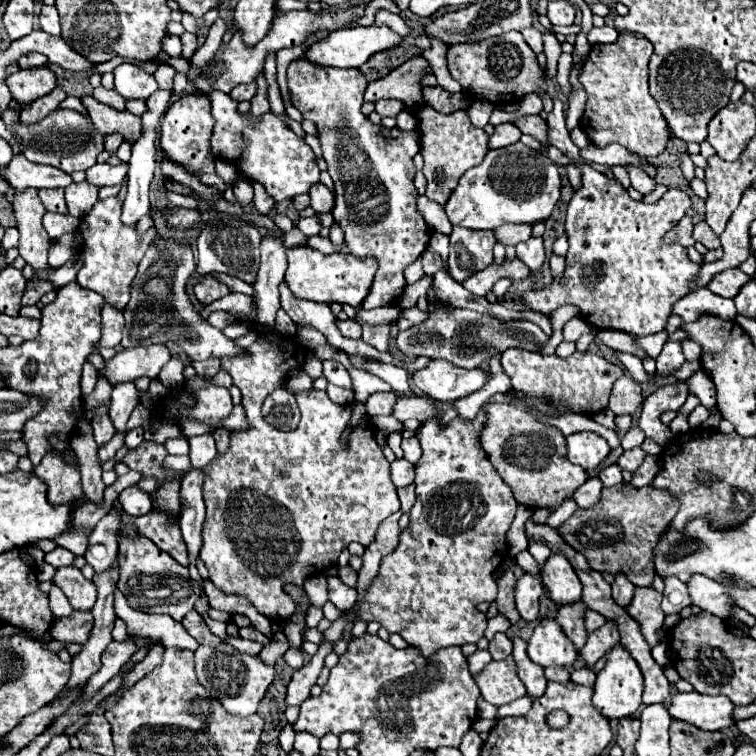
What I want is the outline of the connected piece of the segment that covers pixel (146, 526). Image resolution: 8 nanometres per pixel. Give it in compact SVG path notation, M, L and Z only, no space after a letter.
M153 508L149 514L145 514L141 518L131 518L129 514L121 516L121 526L125 526L125 524L133 524L143 536L153 540L161 550L165 550L177 562L181 562L185 568L189 568L189 554L187 554L187 546L181 536L177 518L169 518L167 514Z

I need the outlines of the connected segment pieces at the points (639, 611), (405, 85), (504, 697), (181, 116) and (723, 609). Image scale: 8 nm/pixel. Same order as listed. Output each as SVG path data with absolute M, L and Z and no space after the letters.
M635 588L635 596L633 602L627 606L627 612L633 620L639 622L641 632L645 636L645 640L649 642L649 646L659 644L659 628L663 626L663 610L661 606L661 598L663 594L657 592L655 588Z
M415 56L395 68L391 74L387 74L381 80L369 82L365 90L365 102L377 102L381 98L395 98L405 102L411 110L417 108L417 104L423 104L423 76L433 74L431 64L423 56Z
M507 656L505 660L491 660L479 674L475 674L475 682L481 696L493 706L503 706L525 696L525 686L517 676L513 656Z
M189 94L171 104L171 108L165 112L161 122L161 150L169 160L177 160L177 164L185 164L191 172L201 172L201 184L215 184L215 188L221 188L225 192L227 188L233 188L235 182L245 180L243 176L235 176L229 184L225 184L217 172L215 172L215 160L209 156L209 136L213 134L213 116L211 116L211 104L207 96L203 94Z
M695 574L687 586L689 586L689 594L691 594L695 606L719 616L721 620L727 620L733 614L733 608L737 604L729 596L729 592L723 584L709 580L707 576Z

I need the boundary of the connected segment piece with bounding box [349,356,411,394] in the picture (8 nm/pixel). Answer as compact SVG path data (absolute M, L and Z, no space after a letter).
M349 356L351 362L357 366L357 368L363 368L375 376L379 376L381 380L385 380L397 394L405 394L411 390L409 386L409 376L403 368L397 368L393 364L381 364L381 362L371 362L371 360L363 360L359 356Z

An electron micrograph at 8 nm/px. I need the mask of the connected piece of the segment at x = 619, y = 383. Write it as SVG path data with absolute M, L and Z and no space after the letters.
M621 376L615 380L611 396L609 396L609 408L619 414L635 414L639 404L643 402L641 388L631 376Z

